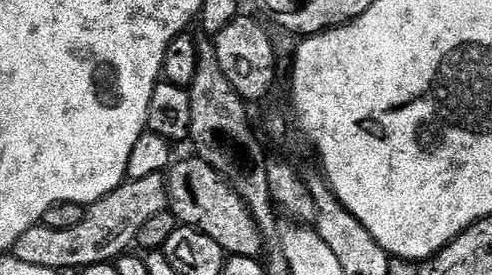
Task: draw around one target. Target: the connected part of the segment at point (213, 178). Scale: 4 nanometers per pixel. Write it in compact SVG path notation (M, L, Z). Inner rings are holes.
M198 156L190 157L185 159L184 162L176 161L166 171L167 200L171 213L175 215L182 225L192 226L194 230L201 231L205 236L209 236L209 240L217 240L217 244L221 244L221 248L228 255L241 258L259 258L264 253L265 239L261 231L259 231L259 226L253 220L249 208L241 200L239 193L217 171L209 168L209 164L202 162Z

